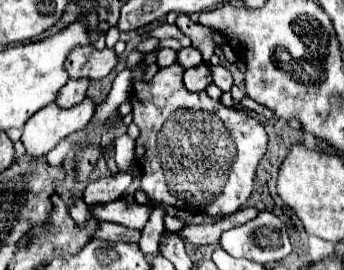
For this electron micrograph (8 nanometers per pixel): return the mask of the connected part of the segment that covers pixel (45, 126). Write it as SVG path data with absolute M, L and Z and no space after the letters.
M85 98L81 104L71 106L67 110L61 110L59 106L51 104L39 110L33 118L27 120L27 126L23 128L21 142L25 144L27 154L31 156L43 156L51 148L55 148L65 136L83 130L93 116L95 102L93 98Z

